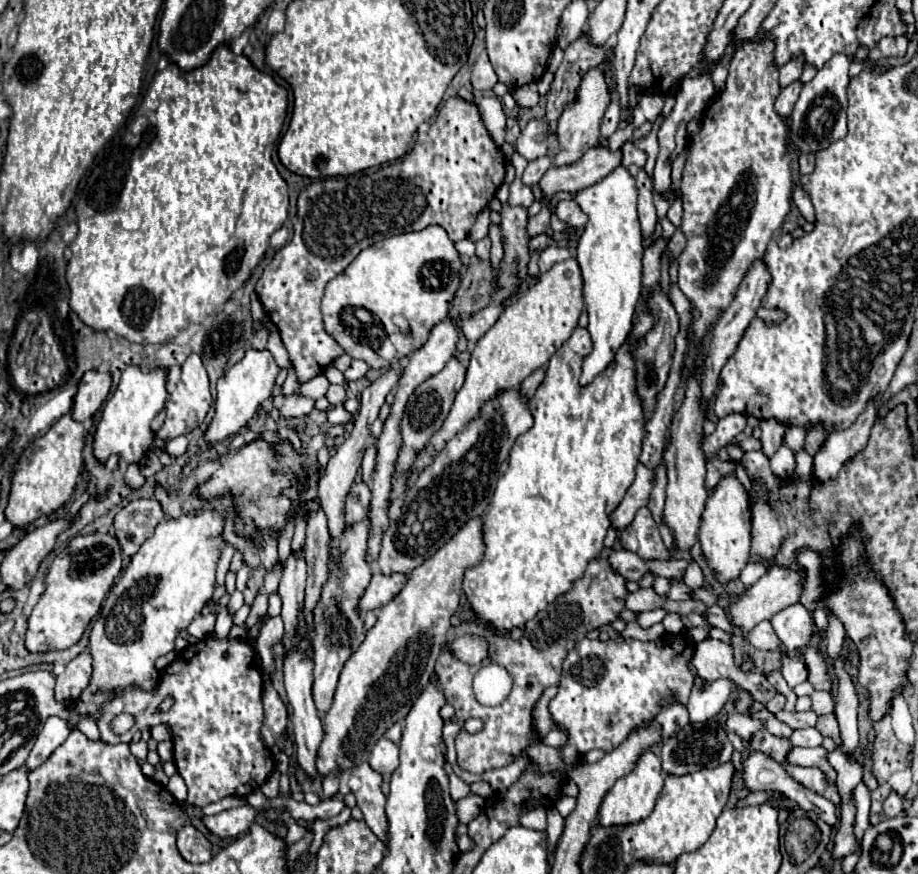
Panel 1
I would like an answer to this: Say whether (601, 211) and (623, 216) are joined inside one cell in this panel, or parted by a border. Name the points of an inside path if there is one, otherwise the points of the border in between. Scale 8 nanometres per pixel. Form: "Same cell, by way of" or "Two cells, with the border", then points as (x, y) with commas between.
Same cell, by way of (613, 208)

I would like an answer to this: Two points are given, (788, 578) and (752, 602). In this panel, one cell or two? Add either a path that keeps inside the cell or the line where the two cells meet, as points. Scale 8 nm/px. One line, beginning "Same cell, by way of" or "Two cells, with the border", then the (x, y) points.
Same cell, by way of (772, 585)

